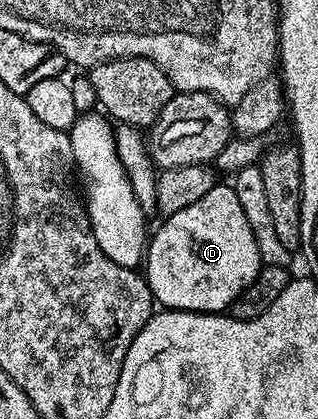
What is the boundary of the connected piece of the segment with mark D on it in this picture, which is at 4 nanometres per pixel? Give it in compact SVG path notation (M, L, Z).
M216 183L208 195L196 199L192 207L176 211L161 222L158 230L153 230L144 254L144 276L155 302L163 310L183 309L189 313L217 313L229 310L231 303L249 287L252 279L263 267L260 251L256 247L256 235L248 227L248 215L236 199L233 184Z

